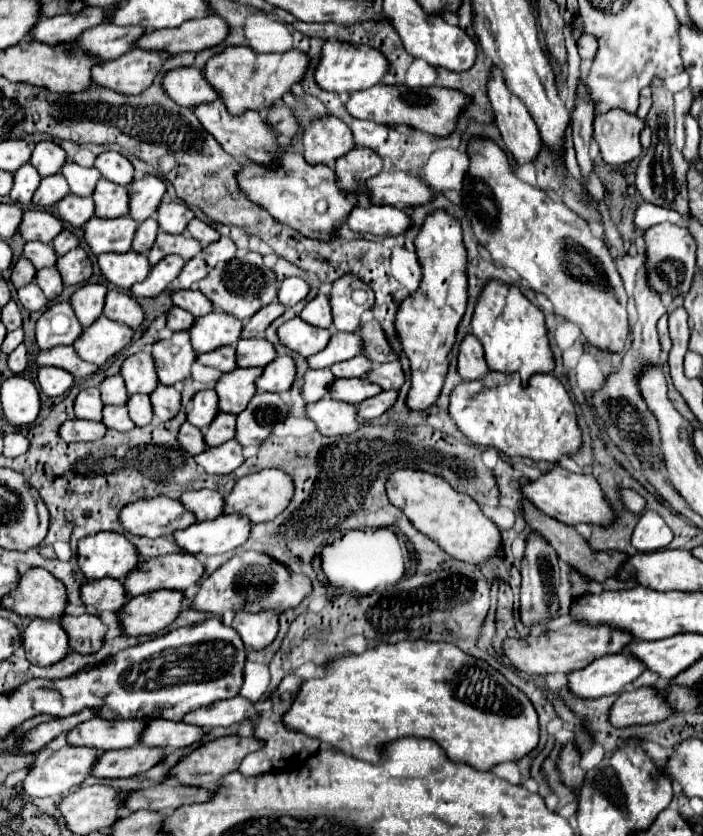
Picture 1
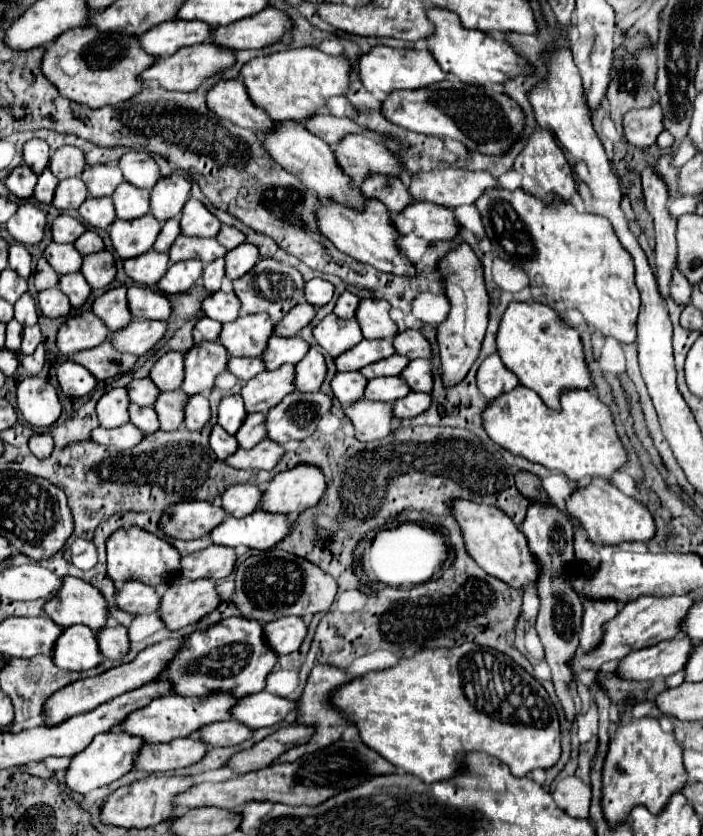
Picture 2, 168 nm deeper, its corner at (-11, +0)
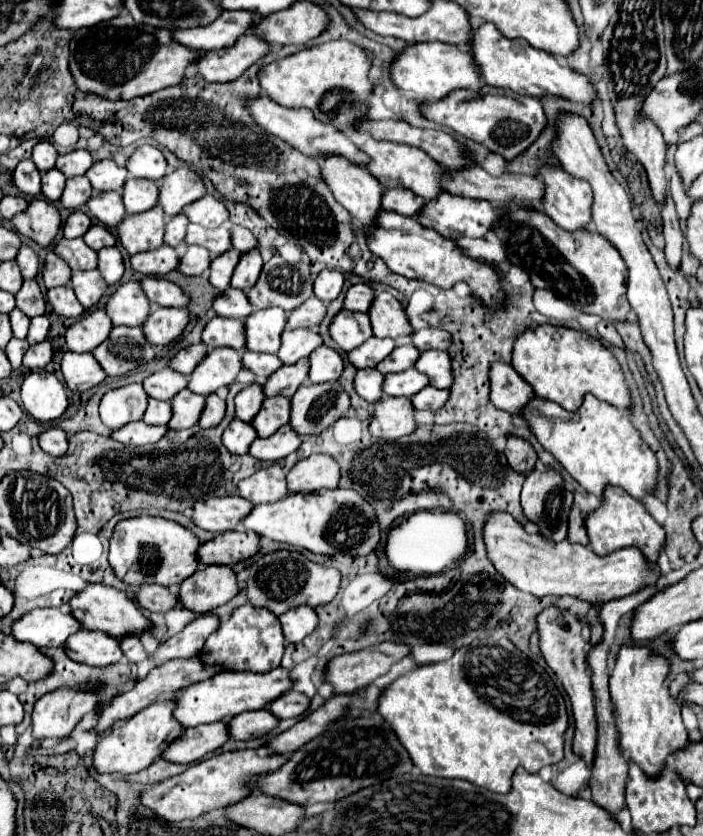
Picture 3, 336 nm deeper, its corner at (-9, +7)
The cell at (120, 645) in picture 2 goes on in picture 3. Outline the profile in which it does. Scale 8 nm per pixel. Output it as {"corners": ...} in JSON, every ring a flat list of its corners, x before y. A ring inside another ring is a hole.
{"corners":[[125,635,125,637,121,637,119,645,121,645,123,655,125,655,129,661,133,661,133,663,139,663,139,661,143,661,143,659,147,657,141,641,139,641,135,635]]}

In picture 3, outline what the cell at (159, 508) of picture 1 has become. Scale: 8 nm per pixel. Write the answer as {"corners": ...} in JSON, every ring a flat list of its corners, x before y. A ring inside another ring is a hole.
{"corners":[[211,497,207,501,197,501,193,505,193,525,213,531,213,533,223,533,237,529,241,523,241,517,249,513,253,505,245,501,243,497]]}

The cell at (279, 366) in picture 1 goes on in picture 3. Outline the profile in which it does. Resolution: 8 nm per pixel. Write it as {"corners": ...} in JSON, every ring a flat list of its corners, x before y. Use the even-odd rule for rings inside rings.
{"corners":[[319,345,311,355,309,355,309,381,311,383,325,383,325,381,337,381,341,371,343,371,343,359,341,355,327,347]]}

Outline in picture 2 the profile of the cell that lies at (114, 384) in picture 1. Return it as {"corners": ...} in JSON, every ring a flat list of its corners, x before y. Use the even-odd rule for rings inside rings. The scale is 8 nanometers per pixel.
{"corners":[[141,378,141,380,133,380,129,386,129,398,131,402,139,404,139,406,153,406,157,396,159,396,159,388,155,388,155,384,151,384,149,378]]}

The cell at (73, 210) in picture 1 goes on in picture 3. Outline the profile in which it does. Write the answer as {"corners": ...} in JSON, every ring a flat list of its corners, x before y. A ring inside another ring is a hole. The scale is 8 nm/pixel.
{"corners":[[93,191,91,199,87,201,87,209,99,223,107,227,115,227,121,217,125,217,125,209,121,205,121,193,119,191]]}

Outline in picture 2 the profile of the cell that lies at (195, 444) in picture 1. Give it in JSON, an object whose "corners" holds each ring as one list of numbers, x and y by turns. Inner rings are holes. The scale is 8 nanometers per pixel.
{"corners":[[217,424,217,426,213,428,213,432,211,432,211,448,215,450,215,454,217,454,219,460,225,460,227,456,233,456,233,454,235,454,235,450,239,448,239,444,237,444,235,436,227,434,227,432]]}

